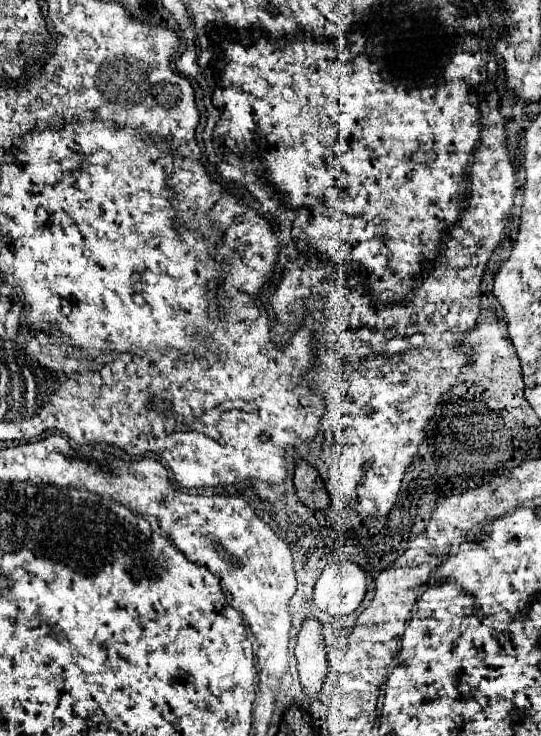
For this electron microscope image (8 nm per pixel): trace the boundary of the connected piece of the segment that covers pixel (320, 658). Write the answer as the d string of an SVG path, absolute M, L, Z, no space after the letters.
M307 618L303 622L303 628L297 636L295 658L303 692L311 698L317 698L327 674L327 656L321 636L321 624L315 618Z

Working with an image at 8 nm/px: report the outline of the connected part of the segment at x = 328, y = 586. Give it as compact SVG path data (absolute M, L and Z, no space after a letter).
M339 562L339 566L329 564L323 570L323 574L319 576L319 580L315 582L313 602L325 614L347 616L347 614L351 614L351 612L355 612L359 608L359 604L363 602L365 590L367 590L367 578L365 578L365 572L359 566L355 566L353 562Z

